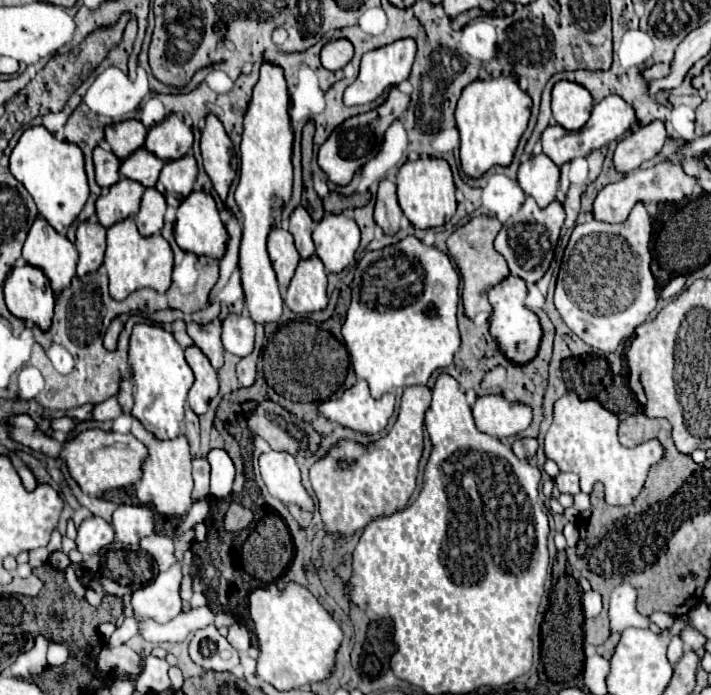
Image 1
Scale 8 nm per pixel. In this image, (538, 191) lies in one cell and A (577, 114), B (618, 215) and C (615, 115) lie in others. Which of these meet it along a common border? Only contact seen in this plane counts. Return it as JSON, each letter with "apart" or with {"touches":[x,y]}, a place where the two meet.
{"A":"apart","B":"apart","C":{"touches":[551,159]}}

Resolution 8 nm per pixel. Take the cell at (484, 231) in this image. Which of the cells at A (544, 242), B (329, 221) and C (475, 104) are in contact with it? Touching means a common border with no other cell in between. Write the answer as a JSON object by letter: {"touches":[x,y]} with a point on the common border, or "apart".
{"A":{"touches":[501,253]},"B":"apart","C":"apart"}

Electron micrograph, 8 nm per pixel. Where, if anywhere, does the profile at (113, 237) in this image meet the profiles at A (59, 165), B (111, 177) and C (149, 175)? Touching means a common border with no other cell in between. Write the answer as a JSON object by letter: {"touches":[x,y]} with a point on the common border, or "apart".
{"A":"apart","B":"apart","C":"apart"}

